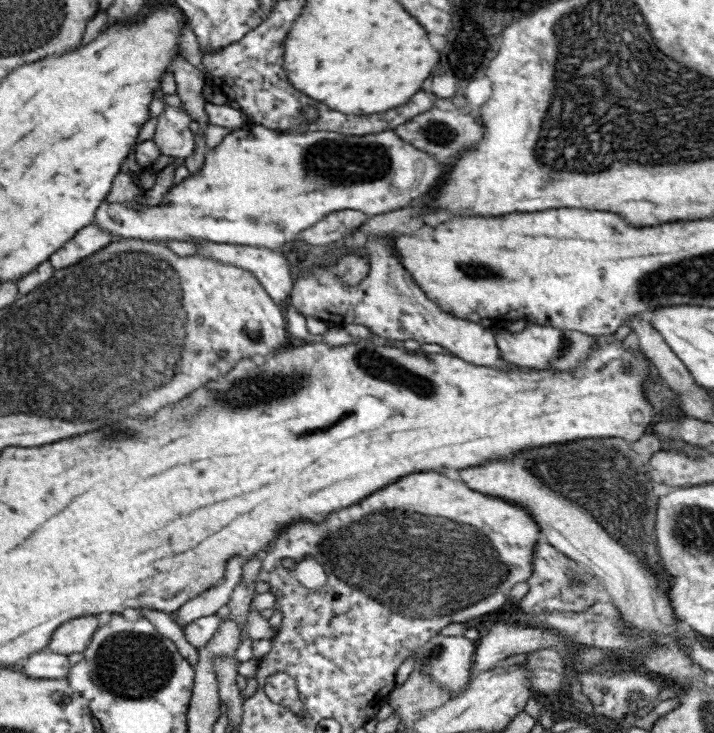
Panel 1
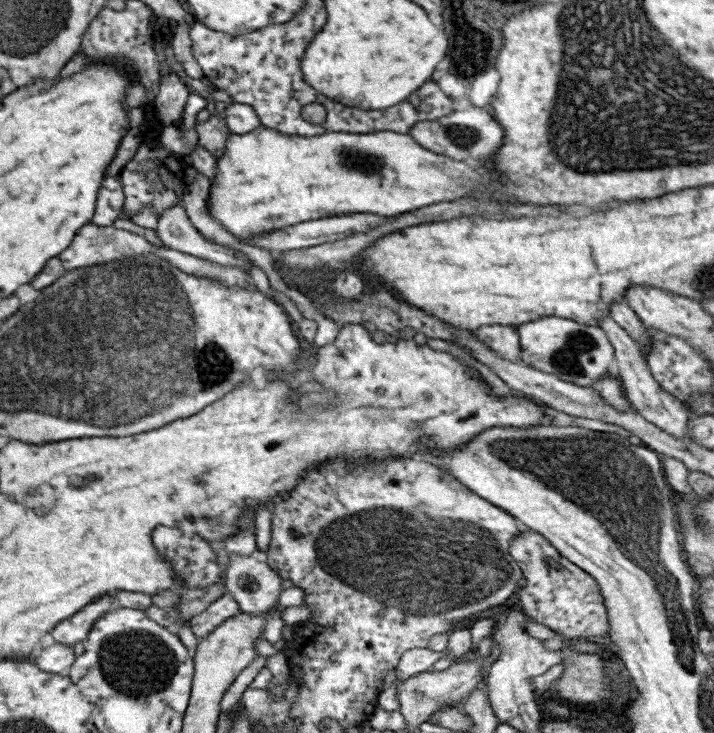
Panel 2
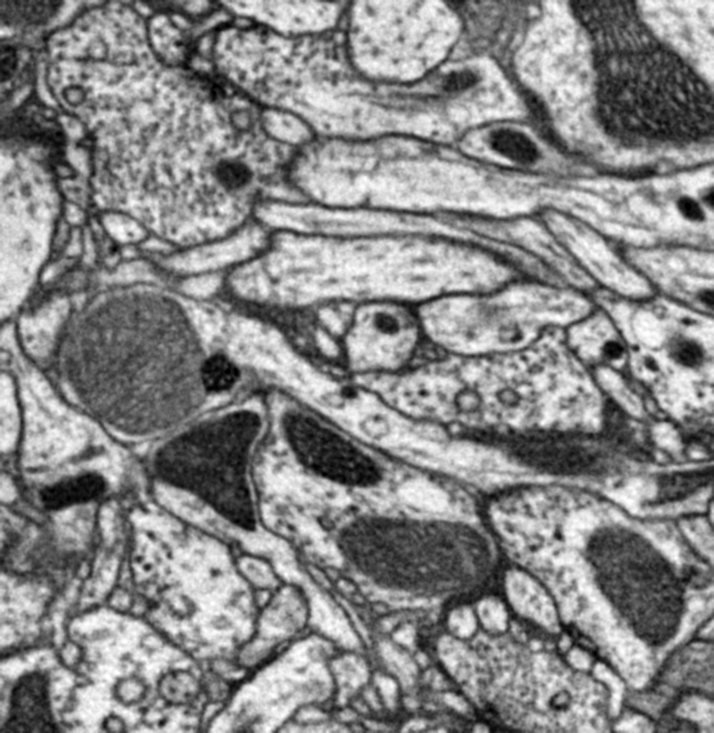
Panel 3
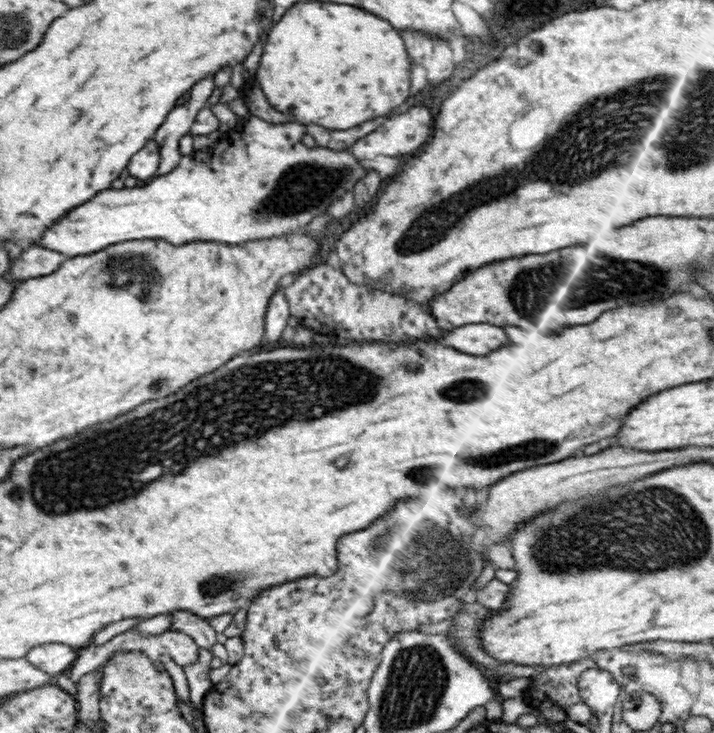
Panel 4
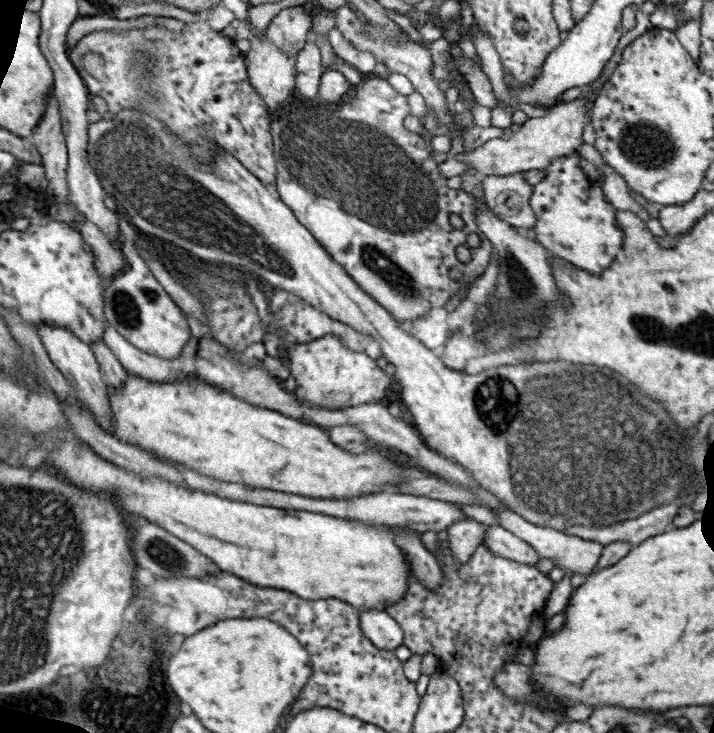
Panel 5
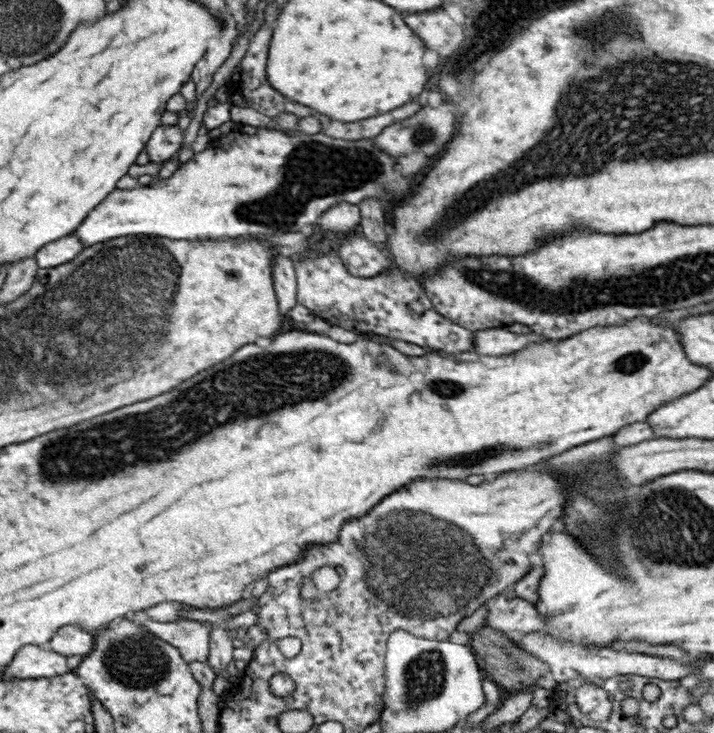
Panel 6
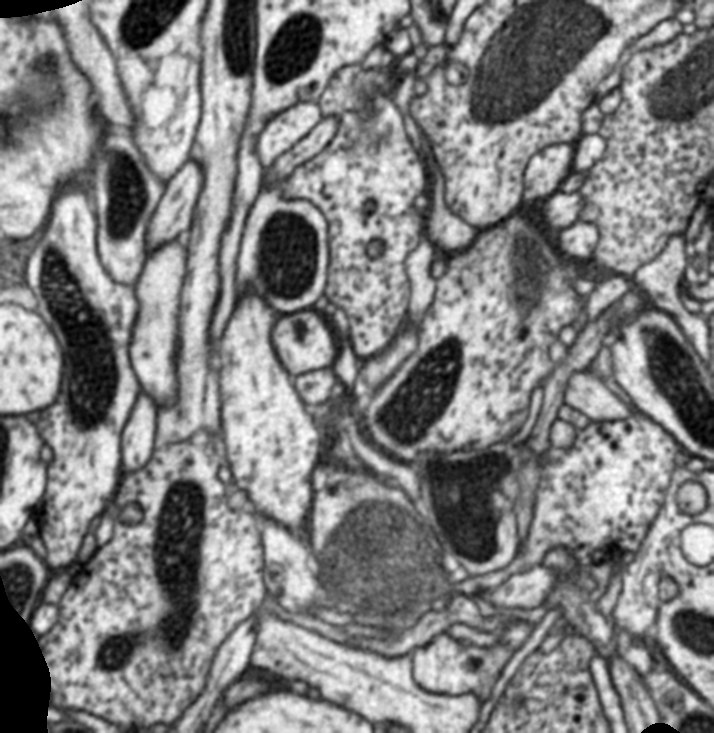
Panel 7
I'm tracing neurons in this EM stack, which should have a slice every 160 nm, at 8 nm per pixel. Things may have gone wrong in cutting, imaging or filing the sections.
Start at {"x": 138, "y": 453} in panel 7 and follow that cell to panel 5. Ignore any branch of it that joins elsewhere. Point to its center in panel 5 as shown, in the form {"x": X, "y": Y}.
{"x": 381, "y": 629}

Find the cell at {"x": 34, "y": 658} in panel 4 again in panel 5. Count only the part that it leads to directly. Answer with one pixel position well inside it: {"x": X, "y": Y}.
{"x": 677, "y": 221}

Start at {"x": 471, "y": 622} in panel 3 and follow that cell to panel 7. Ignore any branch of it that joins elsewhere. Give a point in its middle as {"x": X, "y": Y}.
{"x": 579, "y": 241}

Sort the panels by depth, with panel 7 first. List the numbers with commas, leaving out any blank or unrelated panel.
7, 3, 5, 2, 1, 6, 4

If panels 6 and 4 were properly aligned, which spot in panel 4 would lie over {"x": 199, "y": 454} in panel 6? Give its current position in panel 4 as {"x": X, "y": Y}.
{"x": 190, "y": 464}

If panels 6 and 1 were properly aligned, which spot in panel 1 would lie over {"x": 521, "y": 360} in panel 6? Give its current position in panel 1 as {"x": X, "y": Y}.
{"x": 522, "y": 360}

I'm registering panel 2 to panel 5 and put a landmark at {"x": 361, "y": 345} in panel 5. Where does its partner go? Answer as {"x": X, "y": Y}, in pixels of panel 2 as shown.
{"x": 365, "y": 389}

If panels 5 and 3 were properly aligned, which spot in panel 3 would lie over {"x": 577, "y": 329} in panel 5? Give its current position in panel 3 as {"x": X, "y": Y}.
{"x": 160, "y": 465}

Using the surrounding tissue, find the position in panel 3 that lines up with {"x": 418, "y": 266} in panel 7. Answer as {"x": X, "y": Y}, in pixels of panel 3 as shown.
{"x": 443, "y": 441}

